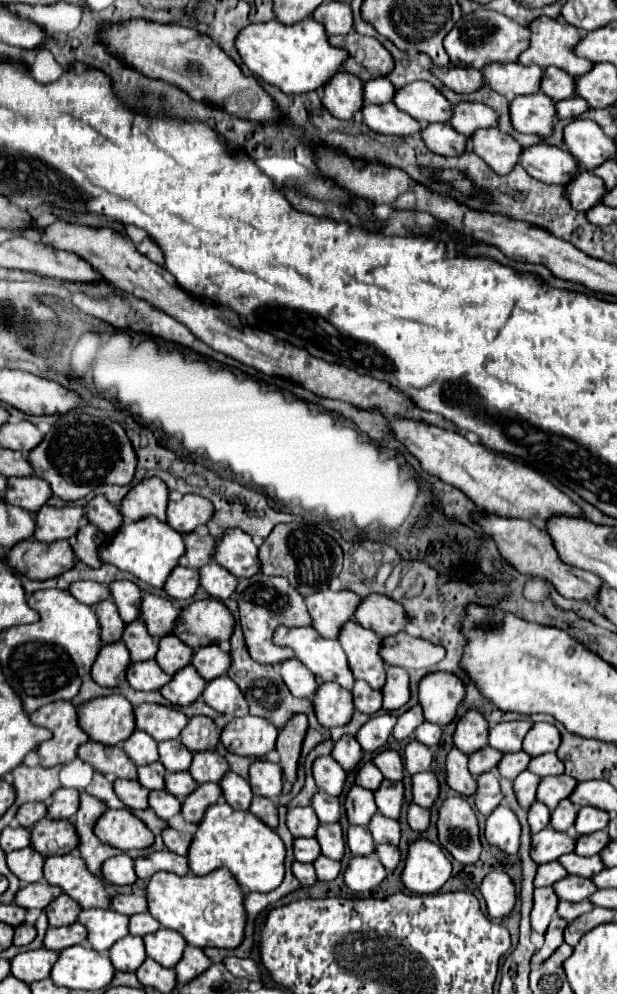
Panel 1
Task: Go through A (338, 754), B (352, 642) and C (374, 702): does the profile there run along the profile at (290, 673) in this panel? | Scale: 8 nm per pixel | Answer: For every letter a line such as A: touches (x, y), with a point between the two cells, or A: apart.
A: apart
B: apart
C: apart

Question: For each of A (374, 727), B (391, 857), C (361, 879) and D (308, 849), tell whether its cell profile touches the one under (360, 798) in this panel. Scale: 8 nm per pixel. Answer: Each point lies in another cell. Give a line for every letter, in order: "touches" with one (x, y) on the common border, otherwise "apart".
A: apart
B: apart
C: apart
D: apart

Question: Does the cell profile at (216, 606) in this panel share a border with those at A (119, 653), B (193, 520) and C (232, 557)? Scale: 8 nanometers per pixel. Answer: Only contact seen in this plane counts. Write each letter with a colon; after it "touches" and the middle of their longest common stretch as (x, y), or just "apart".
A: apart
B: apart
C: apart

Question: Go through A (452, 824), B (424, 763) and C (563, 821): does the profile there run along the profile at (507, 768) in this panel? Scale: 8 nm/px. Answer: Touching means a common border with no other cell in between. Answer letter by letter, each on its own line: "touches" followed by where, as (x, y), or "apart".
A: apart
B: apart
C: apart

